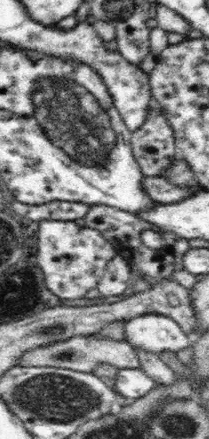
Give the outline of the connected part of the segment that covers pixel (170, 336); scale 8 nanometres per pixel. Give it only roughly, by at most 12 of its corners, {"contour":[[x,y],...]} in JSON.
{"contour":[[147,313],[125,322],[131,348],[159,354],[193,340],[171,318]]}

